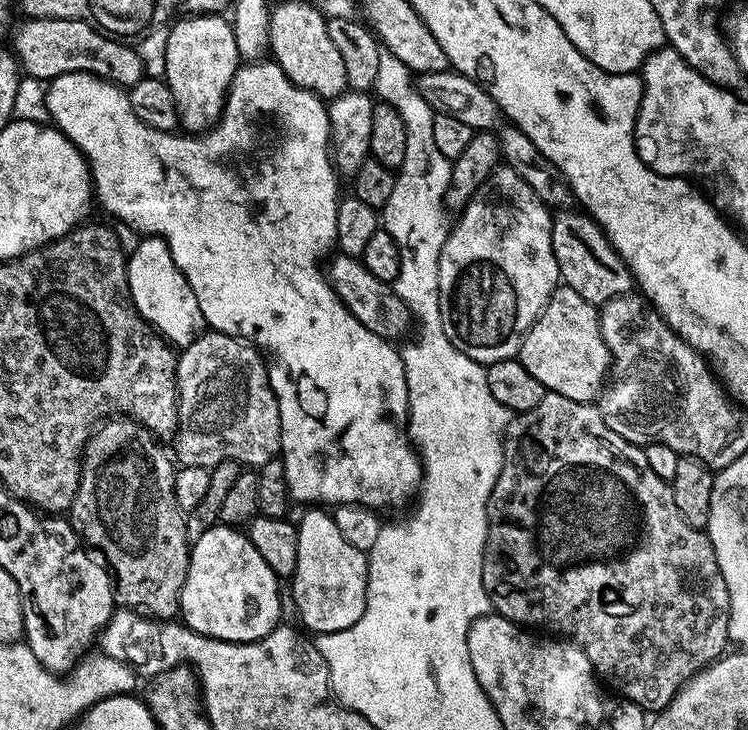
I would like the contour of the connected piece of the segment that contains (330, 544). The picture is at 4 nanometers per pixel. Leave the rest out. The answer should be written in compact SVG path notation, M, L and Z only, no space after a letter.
M312 506L305 512L308 513L296 524L298 558L297 568L290 577L292 600L300 615L299 623L309 633L341 632L354 626L366 610L368 554L342 538L342 530L338 530L331 511Z

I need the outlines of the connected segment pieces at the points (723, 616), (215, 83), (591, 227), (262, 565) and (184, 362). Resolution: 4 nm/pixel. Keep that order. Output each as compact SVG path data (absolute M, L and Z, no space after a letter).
M545 391L542 402L538 402L534 410L519 413L504 434L502 470L488 499L488 537L484 547L482 582L486 586L489 605L499 615L532 630L539 629L536 628L539 624L545 624L552 631L549 633L559 634L577 644L586 658L590 658L597 677L609 689L615 690L631 704L637 704L648 714L660 712L676 697L685 682L691 680L701 668L725 655L730 644L730 590L726 590L726 578L722 578L722 570L707 531L690 526L690 522L682 518L682 510L678 510L678 502L674 502L671 483L658 478L658 474L650 470L650 462L646 462L641 445L632 444L614 431L595 403L574 402L574 398L562 398L562 394Z
M188 14L185 20L173 23L167 29L168 41L164 44L163 79L168 81L174 106L178 110L179 127L188 134L208 131L220 119L228 87L241 67L234 30L220 14Z
M560 210L552 217L552 245L554 246L554 258L558 262L558 270L560 271L560 279L563 287L575 290L578 294L582 294L582 298L586 298L586 302L594 305L605 304L607 300L613 300L619 296L627 296L633 291L634 281L632 272L626 266L626 262L616 253L608 236L603 228L600 228L591 216L583 211Z
M220 522L191 545L179 615L183 623L198 634L249 644L266 638L266 634L281 623L280 585L281 578L266 564L247 535Z
M205 330L177 355L176 401L180 419L180 427L174 437L177 465L202 466L210 470L227 460L235 460L241 466L259 466L279 457L282 422L278 402L270 386L265 357L255 344L249 344L239 336Z

